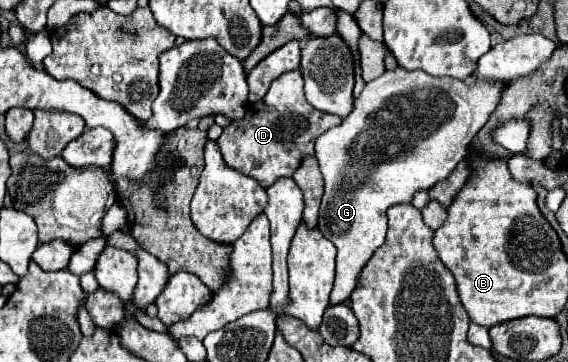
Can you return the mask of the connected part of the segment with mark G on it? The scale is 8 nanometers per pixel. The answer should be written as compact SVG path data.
M402 67L394 69L394 71L386 71L384 75L380 75L378 79L366 83L364 91L358 95L358 99L354 99L354 109L352 113L338 125L338 127L332 127L330 131L322 133L318 139L316 139L316 159L320 163L320 171L324 175L324 181L326 181L326 189L324 189L324 197L322 197L322 205L320 205L320 219L318 219L318 229L320 233L330 239L336 249L338 249L338 257L336 257L336 283L334 283L334 291L332 291L332 297L330 297L330 303L332 305L338 305L338 303L344 303L350 299L352 291L358 287L360 283L360 273L362 269L366 267L366 263L370 261L370 257L374 255L374 251L384 243L386 239L386 209L392 207L392 205L398 205L398 203L410 203L412 201L412 195L420 189L430 189L434 187L438 181L446 179L454 167L466 157L466 151L472 143L472 139L476 137L476 133L486 125L486 121L490 119L492 111L496 109L496 105L500 103L500 97L502 97L502 83L474 83L476 79L470 79L470 81L458 81L458 79L452 79L452 77L434 77L434 75L428 75L424 71L406 71Z

